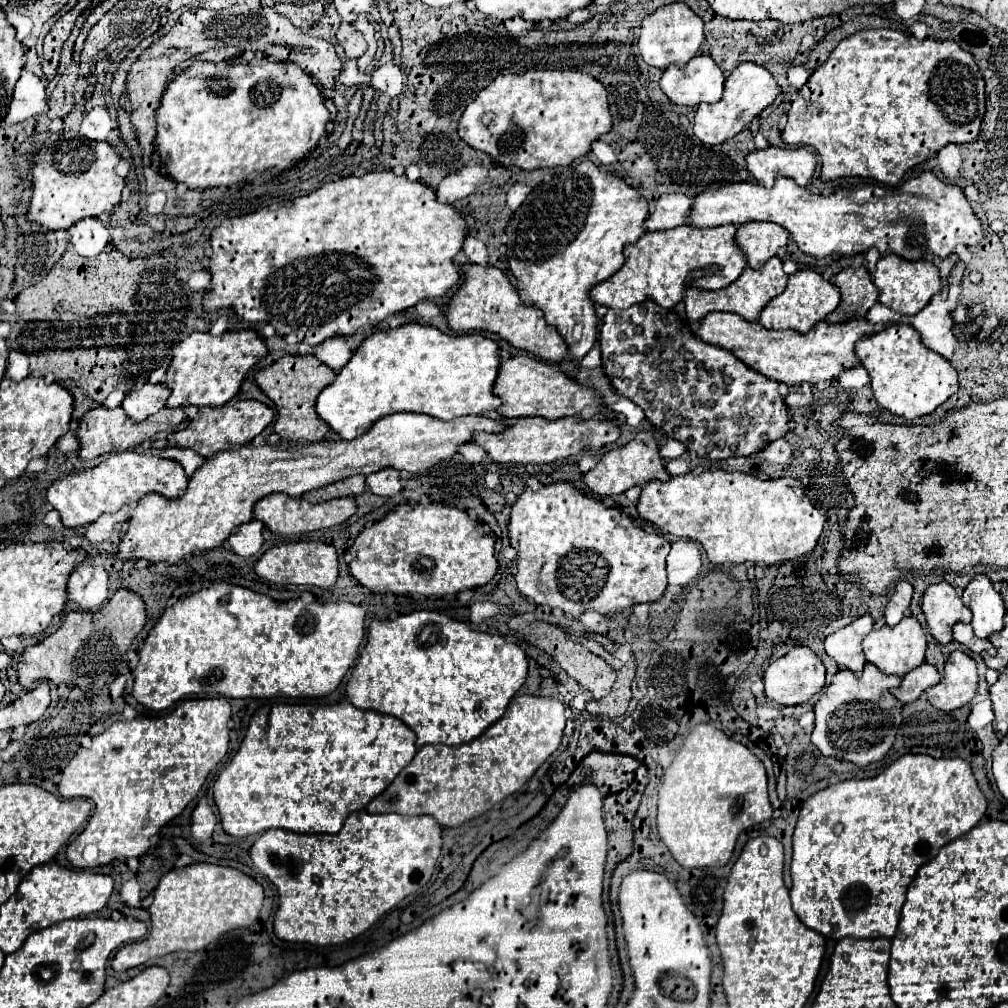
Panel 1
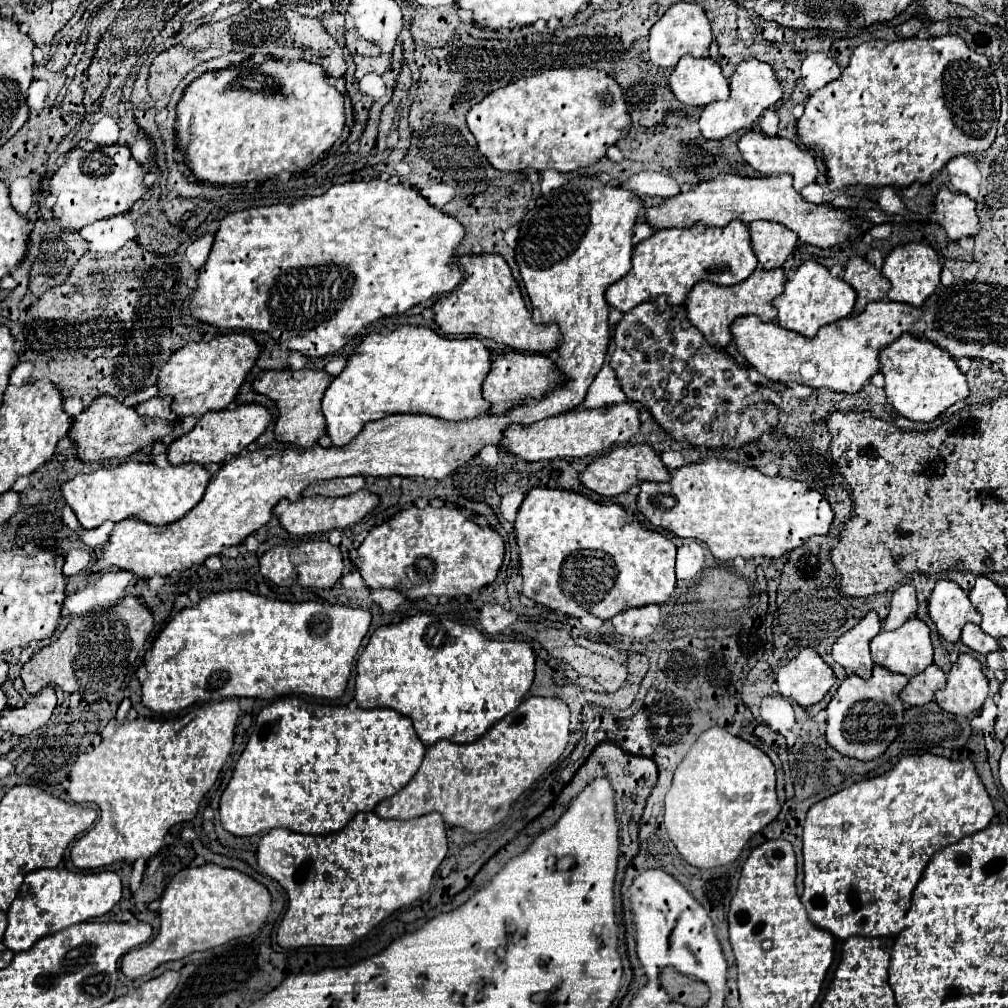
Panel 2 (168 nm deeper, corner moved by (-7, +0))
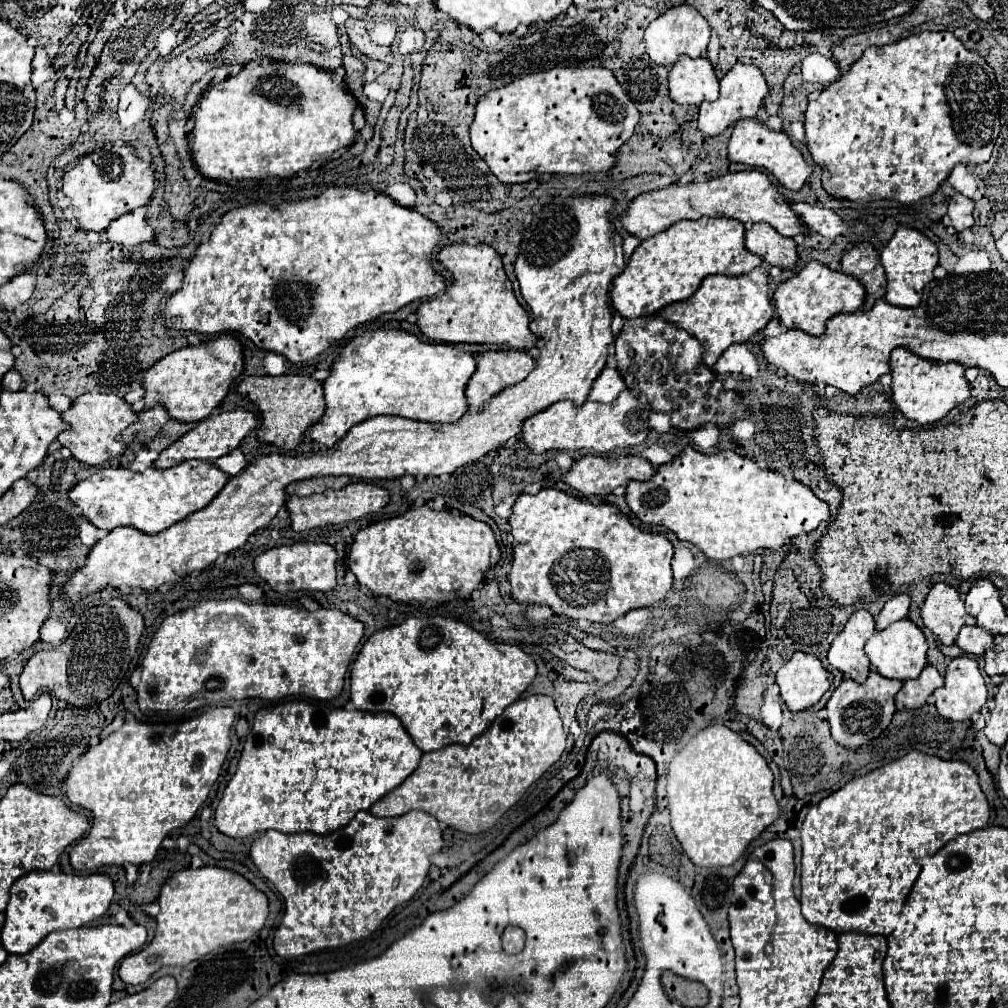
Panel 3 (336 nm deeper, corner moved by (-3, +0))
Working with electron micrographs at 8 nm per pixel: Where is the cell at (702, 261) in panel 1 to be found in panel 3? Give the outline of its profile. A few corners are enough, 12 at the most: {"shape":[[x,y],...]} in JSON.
{"shape":[[731,218],[675,222],[613,280],[623,318],[687,300],[763,260]]}

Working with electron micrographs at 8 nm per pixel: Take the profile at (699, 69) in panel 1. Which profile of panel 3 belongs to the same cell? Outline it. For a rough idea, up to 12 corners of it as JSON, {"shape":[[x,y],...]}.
{"shape":[[681,56],[669,72],[677,104],[719,96],[707,58]]}

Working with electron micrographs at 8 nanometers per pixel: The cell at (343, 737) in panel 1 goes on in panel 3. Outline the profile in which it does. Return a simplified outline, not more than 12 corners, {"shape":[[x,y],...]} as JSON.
{"shape":[[255,714],[215,810],[231,838],[331,834],[421,750],[397,716]]}

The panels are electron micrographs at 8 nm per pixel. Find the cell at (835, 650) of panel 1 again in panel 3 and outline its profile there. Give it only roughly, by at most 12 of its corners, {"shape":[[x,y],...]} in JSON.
{"shape":[[867,610],[851,614],[829,648],[829,664],[865,682],[865,640],[875,634]]}

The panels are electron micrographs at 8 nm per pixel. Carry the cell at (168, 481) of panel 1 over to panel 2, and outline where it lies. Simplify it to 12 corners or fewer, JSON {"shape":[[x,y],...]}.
{"shape":[[125,462],[61,486],[83,528],[193,510],[203,464]]}

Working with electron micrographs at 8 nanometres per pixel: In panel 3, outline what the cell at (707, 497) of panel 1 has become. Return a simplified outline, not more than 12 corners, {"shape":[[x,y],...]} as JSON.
{"shape":[[685,448],[627,484],[641,522],[711,560],[829,520],[809,486]]}

